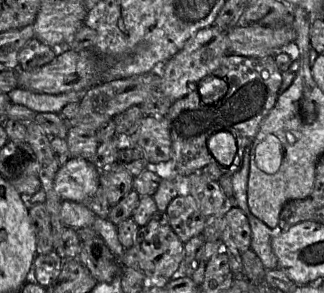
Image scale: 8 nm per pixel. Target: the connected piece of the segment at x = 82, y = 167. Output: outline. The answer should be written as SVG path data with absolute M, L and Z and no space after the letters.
M70 157L56 173L54 190L62 201L89 203L99 189L99 170L80 157Z

